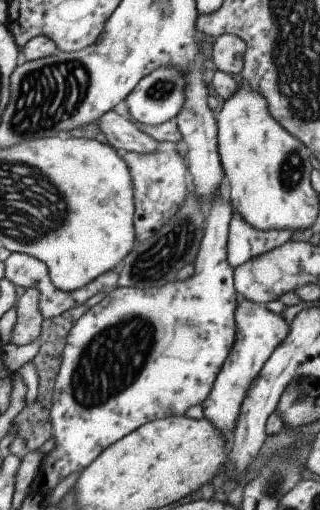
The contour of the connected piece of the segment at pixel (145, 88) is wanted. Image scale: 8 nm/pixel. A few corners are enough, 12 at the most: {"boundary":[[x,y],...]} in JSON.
{"boundary":[[175,67],[143,76],[125,98],[130,119],[174,119],[184,85]]}

